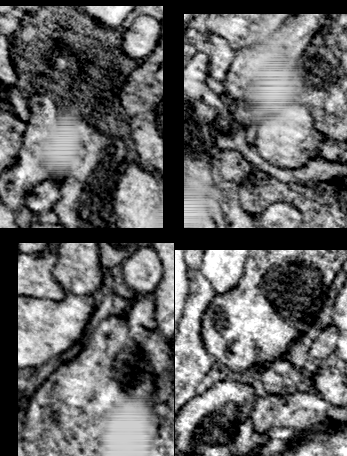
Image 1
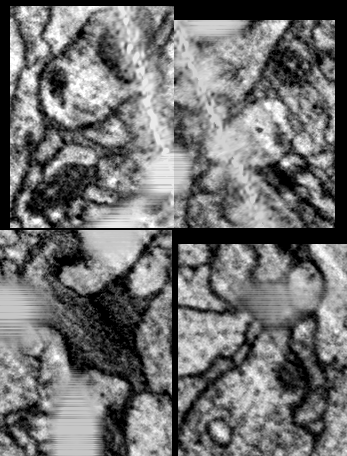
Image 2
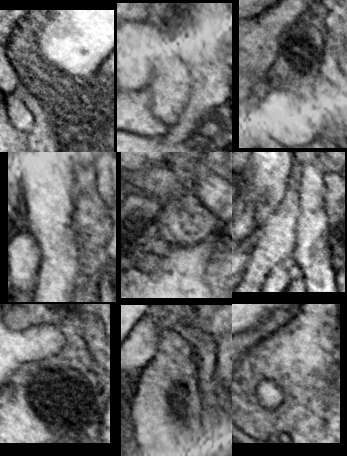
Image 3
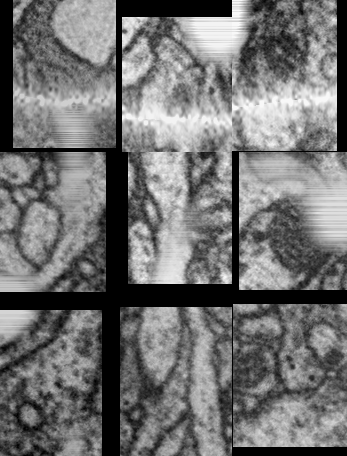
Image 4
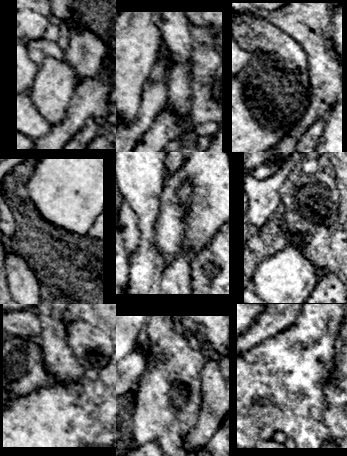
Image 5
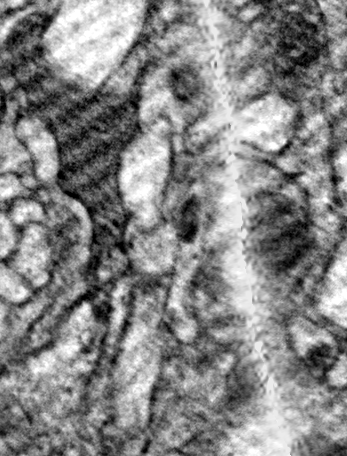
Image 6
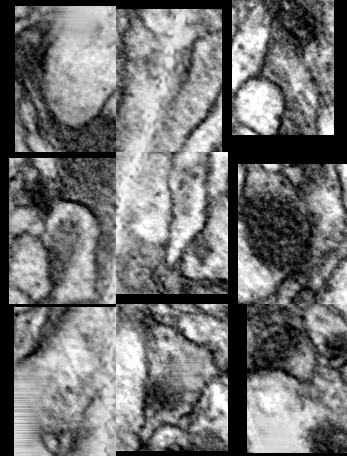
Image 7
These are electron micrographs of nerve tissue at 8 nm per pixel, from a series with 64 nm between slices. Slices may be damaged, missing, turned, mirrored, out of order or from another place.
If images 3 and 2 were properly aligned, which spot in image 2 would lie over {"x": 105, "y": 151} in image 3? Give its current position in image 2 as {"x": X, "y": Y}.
{"x": 117, "y": 376}

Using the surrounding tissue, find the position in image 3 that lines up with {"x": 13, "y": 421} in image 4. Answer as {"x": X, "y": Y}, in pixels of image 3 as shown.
{"x": 251, "y": 401}

